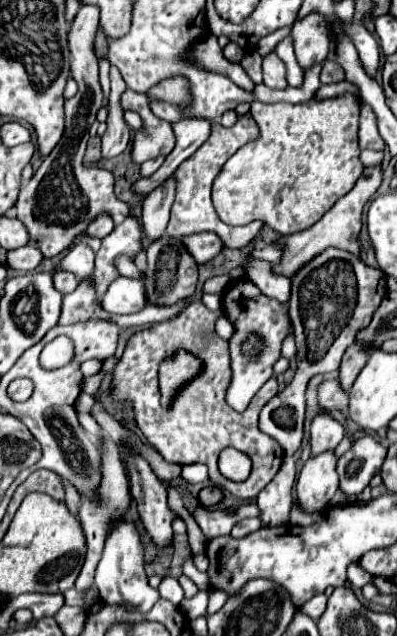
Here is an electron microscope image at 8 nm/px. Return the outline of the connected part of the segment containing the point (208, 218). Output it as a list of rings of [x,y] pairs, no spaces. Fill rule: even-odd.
[[[251,115],[239,117],[233,127],[223,127],[219,123],[213,123],[213,133],[209,135],[209,139],[189,159],[185,159],[177,167],[177,171],[175,171],[175,177],[177,177],[177,195],[175,195],[175,203],[173,203],[173,209],[171,209],[171,221],[167,225],[167,235],[169,237],[185,237],[185,235],[201,233],[201,231],[213,231],[213,233],[217,233],[223,239],[223,243],[227,247],[243,249],[263,229],[263,221],[253,221],[253,223],[243,225],[243,227],[227,225],[227,223],[223,223],[217,217],[217,213],[213,209],[213,203],[211,203],[211,187],[213,187],[215,177],[221,173],[225,161],[239,147],[255,141],[257,133],[259,133],[259,127],[257,127],[257,123],[253,121]]]

